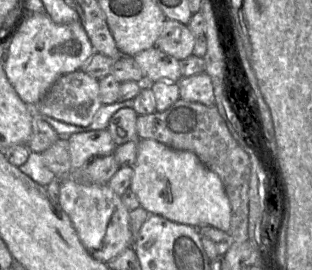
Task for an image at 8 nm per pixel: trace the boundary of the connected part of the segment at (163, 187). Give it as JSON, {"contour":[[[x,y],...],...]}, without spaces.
{"contour":[[[138,139],[129,188],[149,214],[192,227],[212,226],[228,232],[231,206],[223,184],[191,151],[175,150],[153,139]]]}

